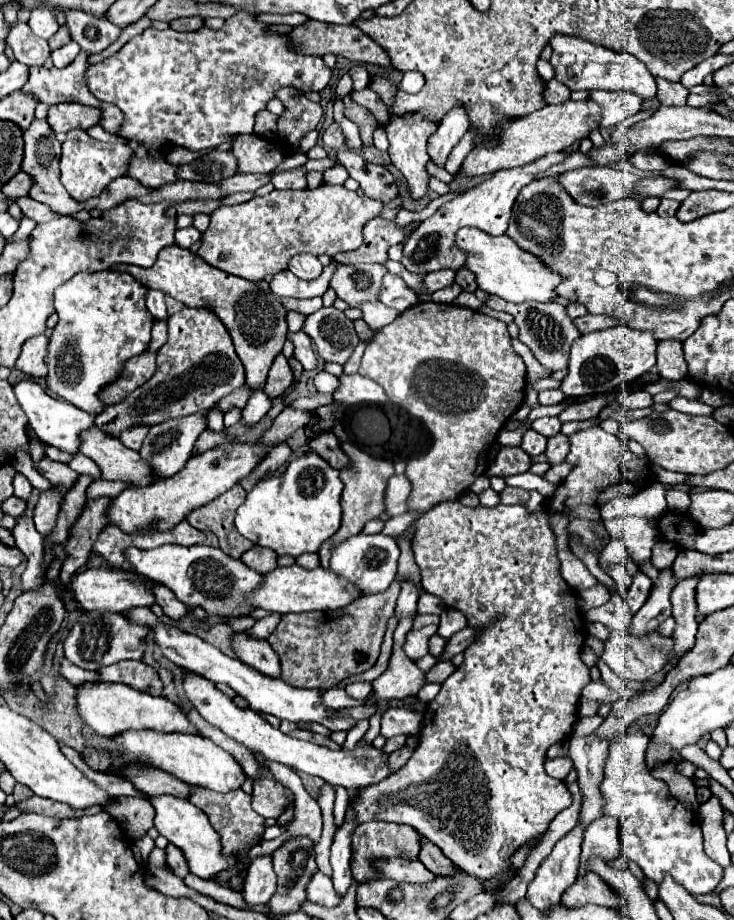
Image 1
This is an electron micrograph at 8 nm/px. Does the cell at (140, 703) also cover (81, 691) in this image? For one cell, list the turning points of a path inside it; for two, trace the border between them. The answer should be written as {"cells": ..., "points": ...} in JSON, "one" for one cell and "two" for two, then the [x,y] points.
{"cells":"one","points":[[110,704]]}

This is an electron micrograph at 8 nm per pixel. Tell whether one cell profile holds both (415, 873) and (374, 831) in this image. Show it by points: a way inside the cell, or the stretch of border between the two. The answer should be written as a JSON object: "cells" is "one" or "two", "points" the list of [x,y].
{"cells":"two","points":[[382,863],[390,861],[391,859],[419,861]]}

